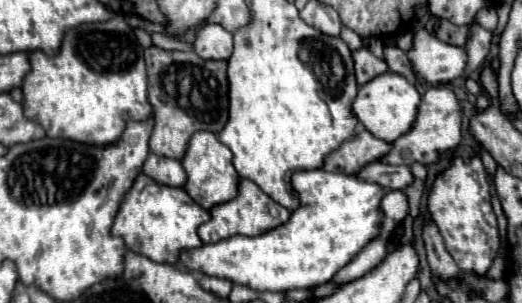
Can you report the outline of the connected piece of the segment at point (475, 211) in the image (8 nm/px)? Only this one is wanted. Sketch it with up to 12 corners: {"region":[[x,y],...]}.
{"region":[[457,157],[427,207],[455,263],[485,275],[499,249],[481,157]]}

